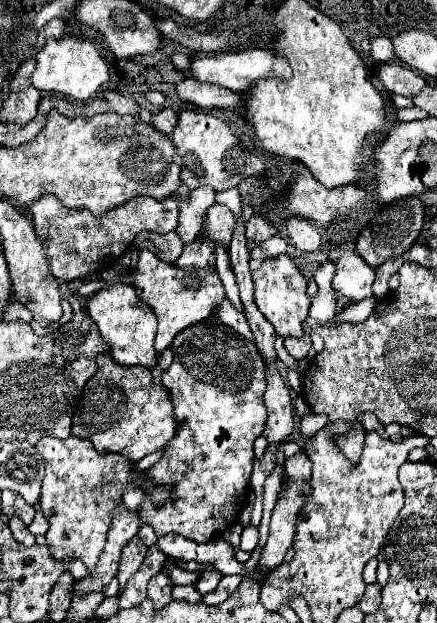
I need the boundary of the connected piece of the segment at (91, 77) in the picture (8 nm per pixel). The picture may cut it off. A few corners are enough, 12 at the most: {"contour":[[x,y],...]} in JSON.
{"contour":[[91,38],[47,40],[31,82],[87,100],[111,68]]}

